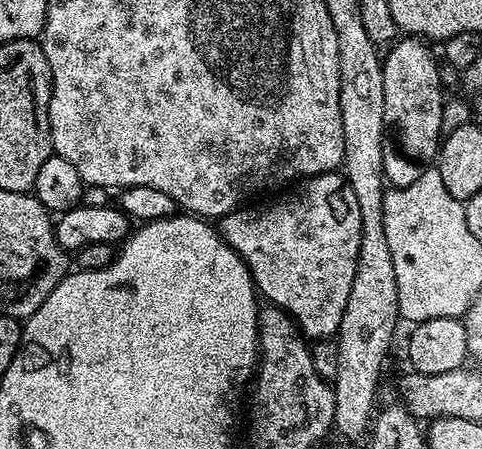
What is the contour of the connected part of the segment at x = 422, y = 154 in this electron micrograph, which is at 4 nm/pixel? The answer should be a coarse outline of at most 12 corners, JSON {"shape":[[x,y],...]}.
{"shape":[[422,38],[383,59],[395,189],[424,178],[439,153],[445,94]]}

